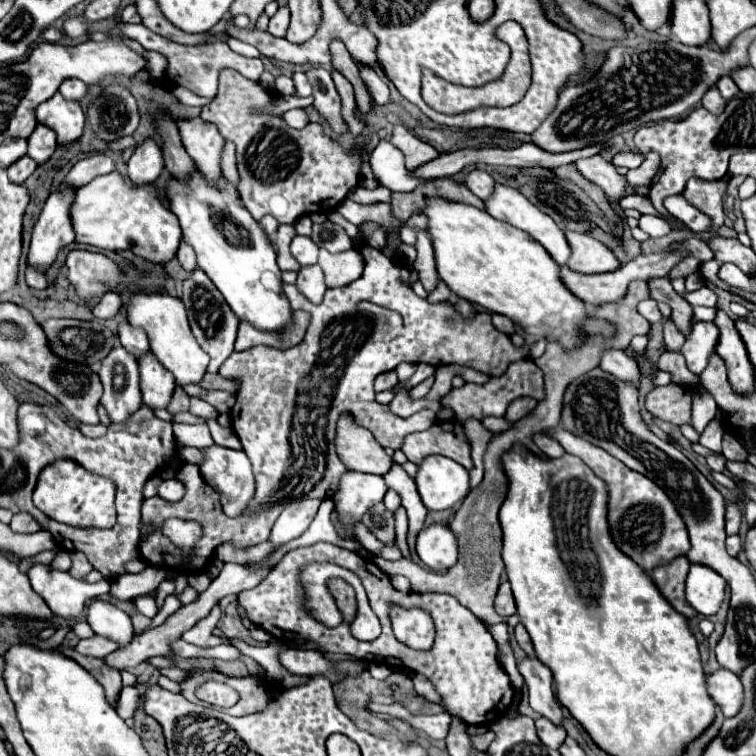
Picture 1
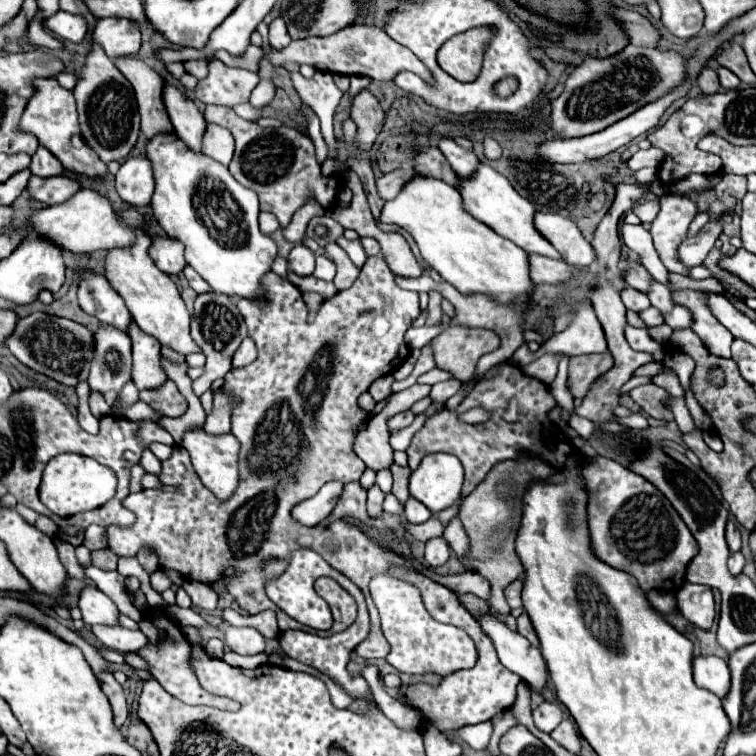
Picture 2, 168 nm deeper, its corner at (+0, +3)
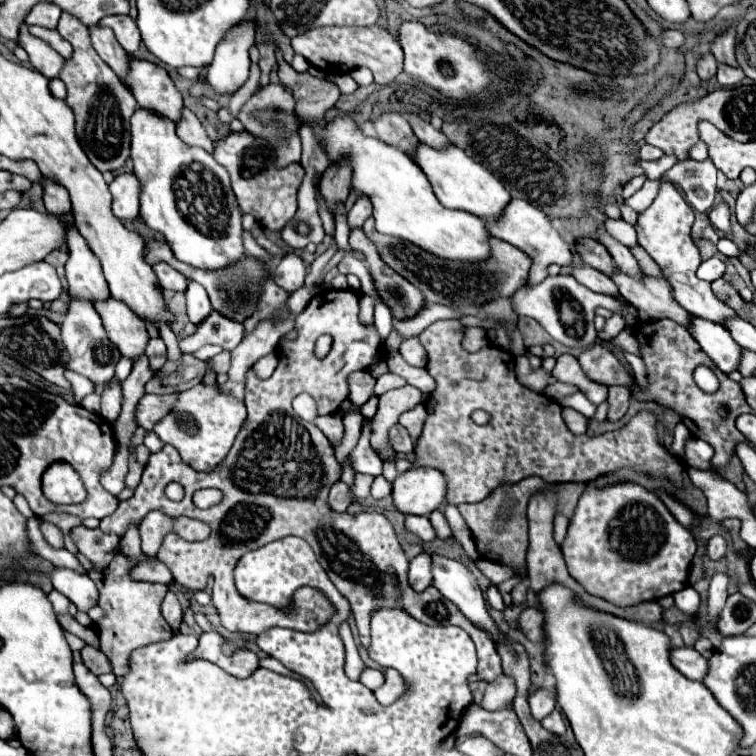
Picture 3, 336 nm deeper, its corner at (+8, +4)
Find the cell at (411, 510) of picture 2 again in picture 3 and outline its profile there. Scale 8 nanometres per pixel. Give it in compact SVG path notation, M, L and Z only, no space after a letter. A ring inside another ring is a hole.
M405 515L405 529L409 533L421 537L423 541L431 541L435 537L435 531L433 531L429 519L423 515Z

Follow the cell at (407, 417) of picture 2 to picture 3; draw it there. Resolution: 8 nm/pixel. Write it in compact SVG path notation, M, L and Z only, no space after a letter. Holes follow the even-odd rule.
M399 423L391 427L389 441L391 441L391 445L393 445L393 449L397 453L411 453L411 449L413 449L413 441L411 441L407 429L403 425L399 425Z

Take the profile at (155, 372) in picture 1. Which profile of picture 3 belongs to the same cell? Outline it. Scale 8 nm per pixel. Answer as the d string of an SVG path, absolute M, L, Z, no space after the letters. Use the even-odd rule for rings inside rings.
M113 297L103 301L103 305L95 305L95 309L103 319L103 327L109 339L117 345L121 355L133 361L139 359L149 343L145 323L135 317L135 313L131 313L127 305L115 301Z

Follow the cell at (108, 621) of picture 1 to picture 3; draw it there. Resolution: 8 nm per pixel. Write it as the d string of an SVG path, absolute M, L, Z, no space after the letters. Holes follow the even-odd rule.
M55 569L51 575L53 587L63 593L79 611L89 613L99 601L99 593L95 583L87 575L79 575L71 569Z

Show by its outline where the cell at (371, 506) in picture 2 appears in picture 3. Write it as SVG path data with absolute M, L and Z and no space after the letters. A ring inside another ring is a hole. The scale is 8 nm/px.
M355 473L355 487L353 487L355 497L367 499L371 495L371 483L373 483L373 477L363 475L363 473Z

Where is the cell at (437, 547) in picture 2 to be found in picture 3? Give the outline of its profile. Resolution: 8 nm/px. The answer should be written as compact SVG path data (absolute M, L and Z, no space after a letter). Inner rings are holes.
M421 551L417 557L411 559L409 565L409 583L413 585L413 589L423 591L425 587L429 587L431 581L431 555Z

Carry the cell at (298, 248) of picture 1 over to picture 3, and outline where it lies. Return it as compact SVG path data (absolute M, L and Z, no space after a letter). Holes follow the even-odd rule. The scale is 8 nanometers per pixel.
M293 251L283 255L279 259L279 263L275 265L275 269L273 269L273 277L275 277L277 285L287 289L289 293L293 293L295 289L299 289L303 285L305 273L307 271L305 271L303 259L297 253L293 253Z

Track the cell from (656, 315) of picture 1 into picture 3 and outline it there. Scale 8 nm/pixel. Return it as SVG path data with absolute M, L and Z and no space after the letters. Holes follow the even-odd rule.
M581 265L581 267L575 267L573 273L571 273L579 283L583 283L585 287L589 287L591 291L595 293L603 293L603 295L611 295L611 297L617 297L621 295L617 285L603 273L599 273L597 269L593 267L587 267L587 265Z

